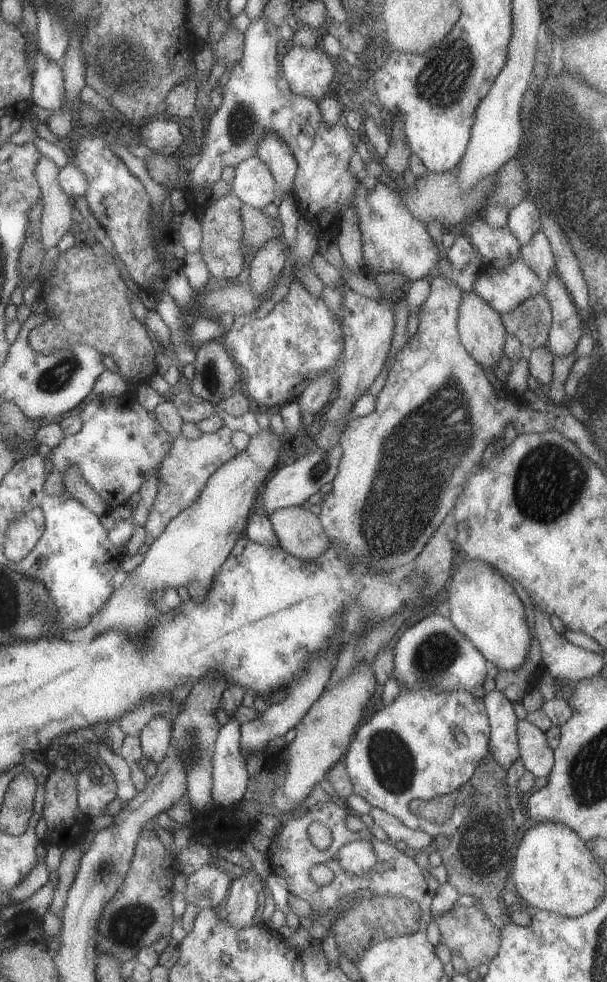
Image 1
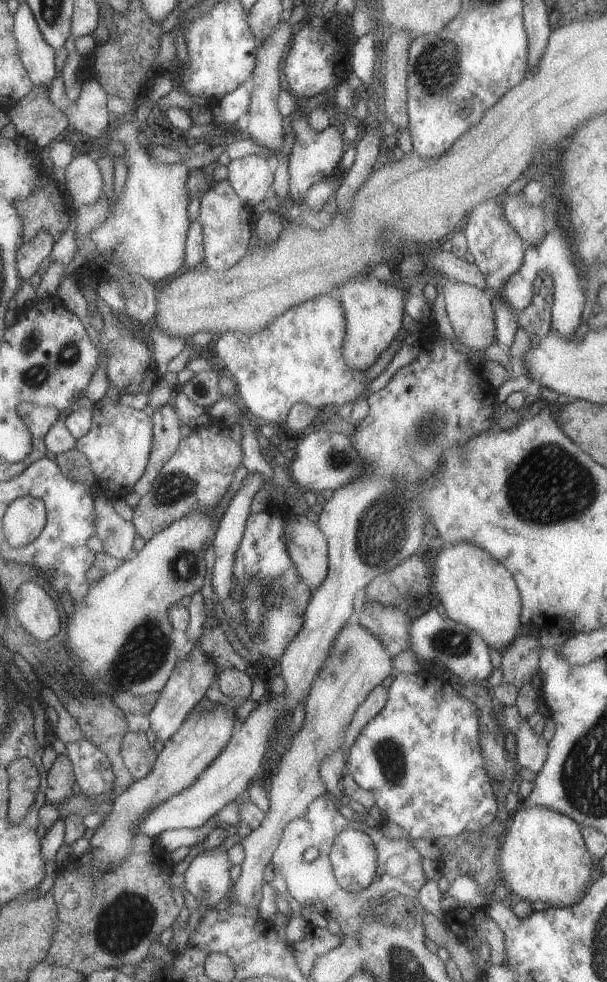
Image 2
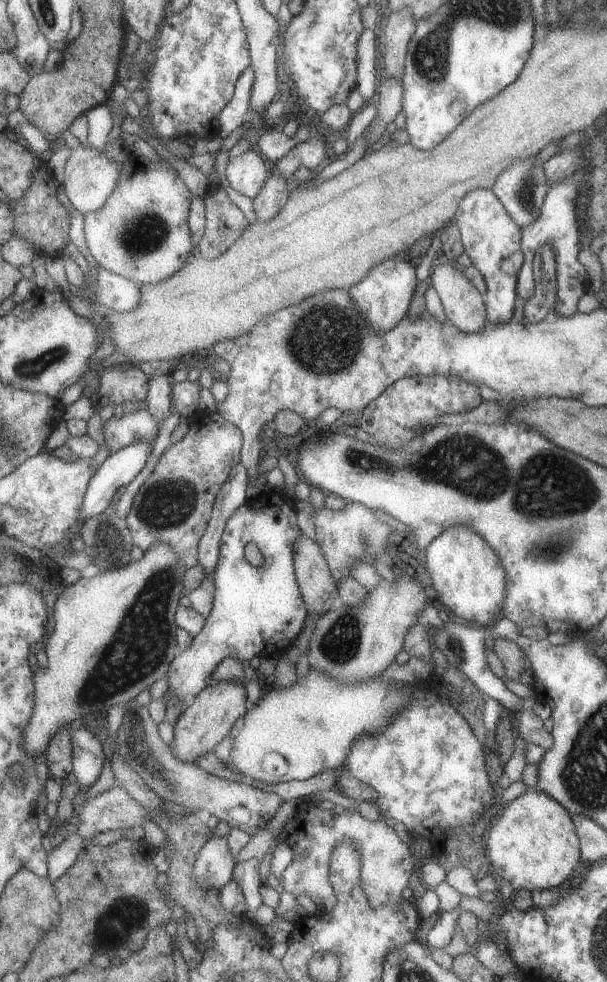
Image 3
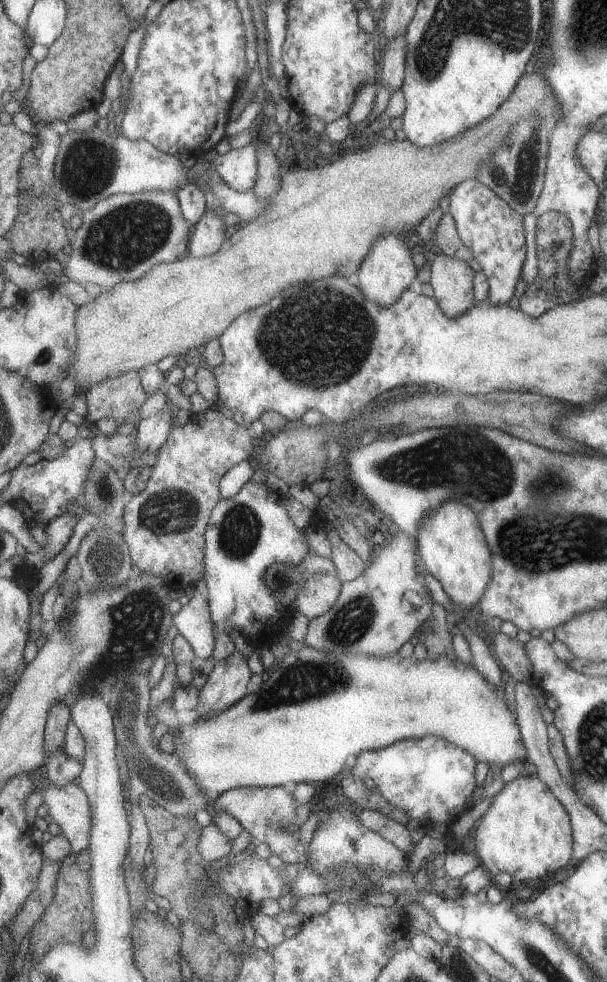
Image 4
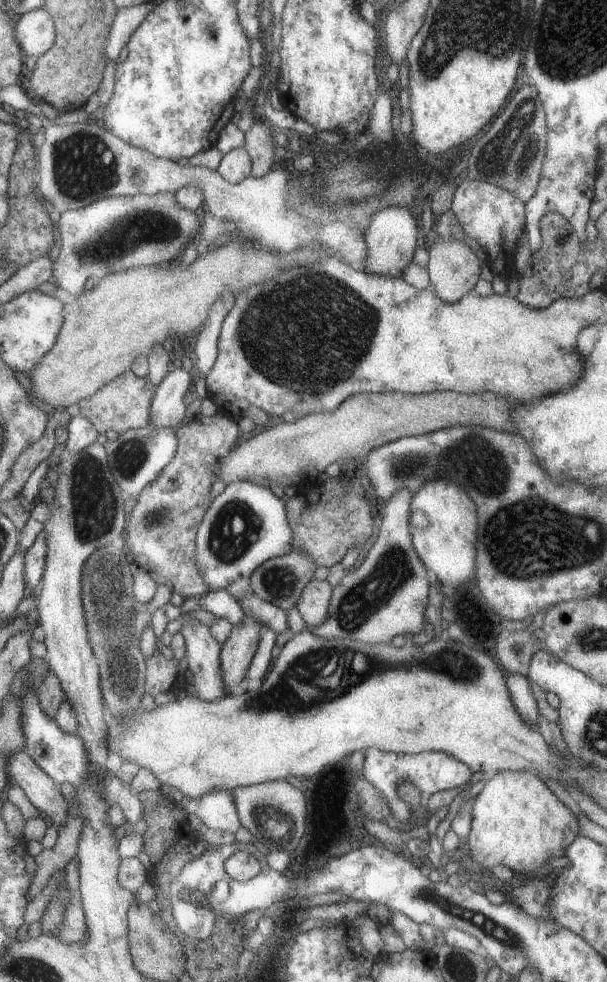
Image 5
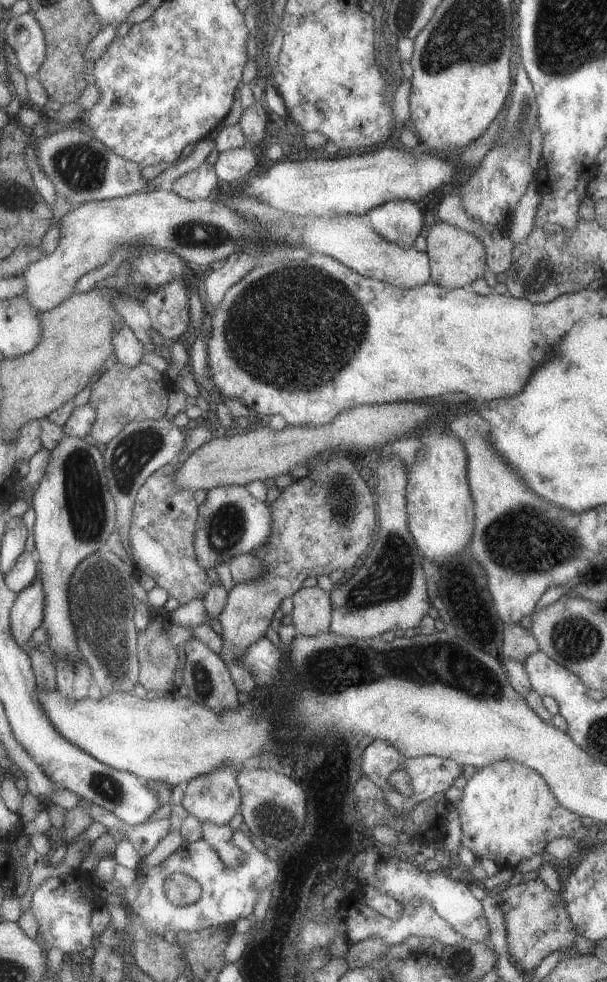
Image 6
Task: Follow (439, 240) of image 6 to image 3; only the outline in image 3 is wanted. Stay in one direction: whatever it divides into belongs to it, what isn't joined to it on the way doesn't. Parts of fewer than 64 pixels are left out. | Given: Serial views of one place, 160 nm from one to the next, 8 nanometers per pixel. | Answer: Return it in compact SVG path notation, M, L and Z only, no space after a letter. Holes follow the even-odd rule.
M454 264L434 266L428 284L439 295L446 319L457 331L477 333L485 325L486 308L483 296Z

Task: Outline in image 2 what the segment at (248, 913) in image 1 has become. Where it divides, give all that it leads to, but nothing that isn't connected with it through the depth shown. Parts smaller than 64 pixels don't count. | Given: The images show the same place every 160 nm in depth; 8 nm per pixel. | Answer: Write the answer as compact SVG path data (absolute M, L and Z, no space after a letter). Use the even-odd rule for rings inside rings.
M347 621L334 639L331 651L322 663L321 669L312 681L310 694L304 701L305 719L300 730L285 744L284 752L275 770L266 781L266 795L269 809L264 814L260 826L240 840L244 851L241 873L230 889L233 903L253 906L261 901L263 869L279 844L283 828L289 820L302 818L307 806L319 796L326 794L319 775L321 762L341 749L348 725L357 707L376 686L386 684L394 675L391 658L385 648L359 624Z

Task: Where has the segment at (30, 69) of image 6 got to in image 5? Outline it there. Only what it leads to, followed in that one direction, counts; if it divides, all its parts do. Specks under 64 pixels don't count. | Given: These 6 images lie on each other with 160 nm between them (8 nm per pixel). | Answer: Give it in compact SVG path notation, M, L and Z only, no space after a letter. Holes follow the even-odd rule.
M43 7L20 14L14 24L14 37L23 57L46 53L53 44L54 34L54 22Z

